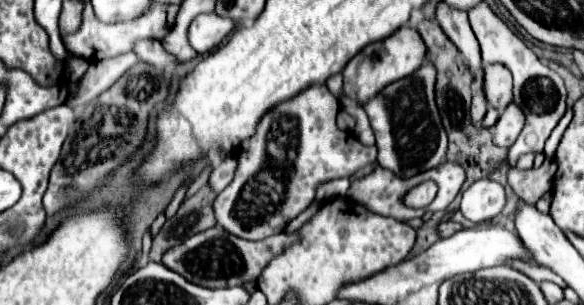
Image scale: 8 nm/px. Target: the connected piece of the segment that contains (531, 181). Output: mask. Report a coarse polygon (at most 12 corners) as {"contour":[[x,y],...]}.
{"contour":[[556,162],[510,168],[508,184],[524,202],[536,204],[552,190]]}

